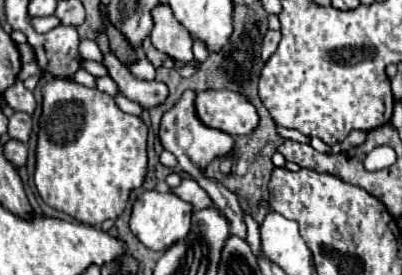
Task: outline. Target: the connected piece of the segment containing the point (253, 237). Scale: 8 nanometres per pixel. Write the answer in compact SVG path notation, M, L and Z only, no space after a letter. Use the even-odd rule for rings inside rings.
M246 213L244 215L244 223L246 223L246 227L248 227L248 245L254 249L254 253L256 255L260 255L262 251L260 251L260 233L258 233L258 223L254 221L254 217L250 215L250 213Z

